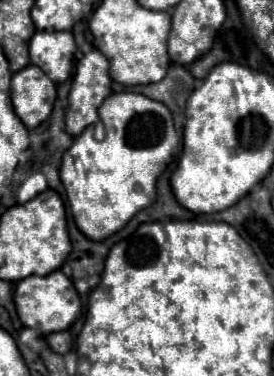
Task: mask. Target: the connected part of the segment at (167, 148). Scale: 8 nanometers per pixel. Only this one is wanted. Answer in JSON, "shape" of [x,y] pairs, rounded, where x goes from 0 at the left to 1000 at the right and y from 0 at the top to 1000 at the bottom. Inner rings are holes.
{"shape":[[[434,245],[405,250],[369,277],[361,314],[383,335],[383,367],[347,372],[339,340],[310,340],[303,356],[274,367],[266,388],[230,410],[223,431],[223,484],[237,495],[274,596],[325,638],[347,644],[369,644],[405,622],[434,617],[500,564],[566,537],[573,479],[653,404],[653,362],[639,351],[624,298],[595,271],[551,266],[493,245]]]}

